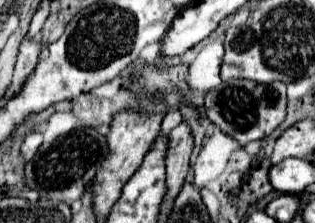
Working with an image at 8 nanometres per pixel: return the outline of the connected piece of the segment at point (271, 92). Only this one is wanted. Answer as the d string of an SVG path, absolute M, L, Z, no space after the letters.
M232 79L204 97L204 115L226 135L238 141L240 147L254 139L268 137L286 117L286 85L276 81L272 85L260 85L248 79Z

